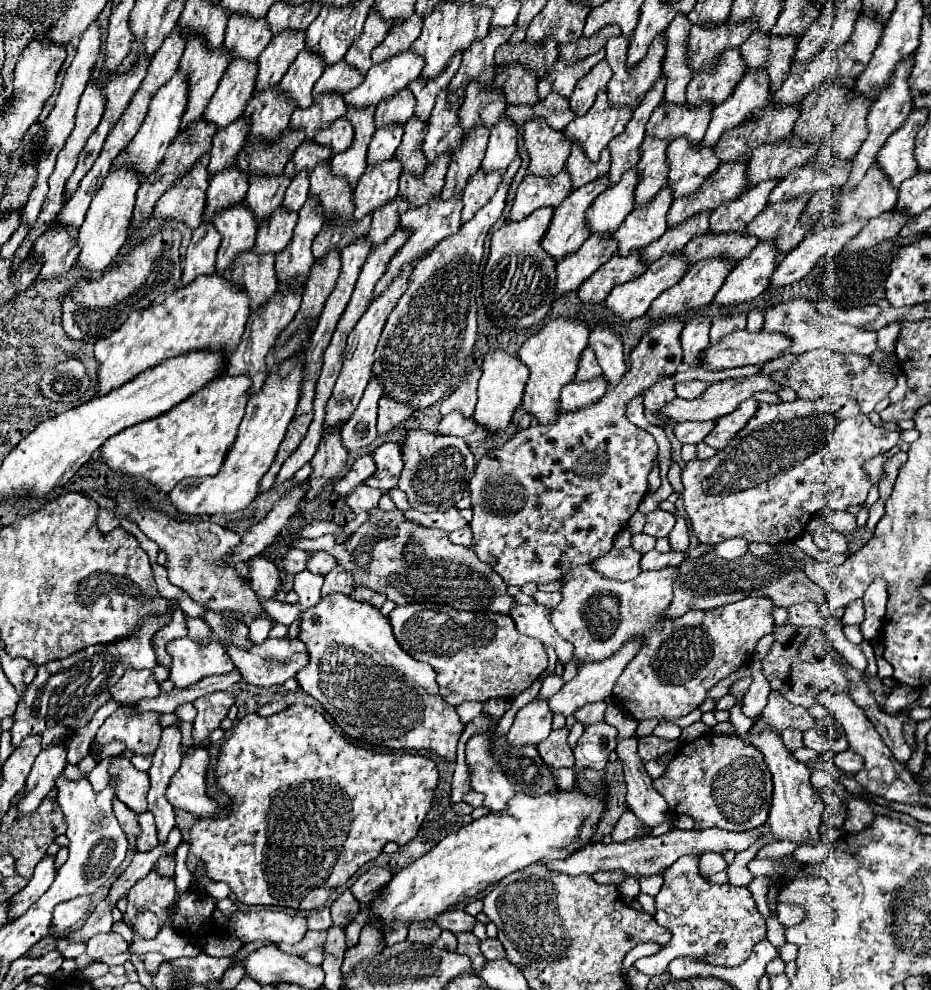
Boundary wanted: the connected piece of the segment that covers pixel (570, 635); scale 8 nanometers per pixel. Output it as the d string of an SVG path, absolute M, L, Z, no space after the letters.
M589 565L575 567L563 575L563 599L551 611L551 623L575 647L573 661L564 666L564 682L577 675L577 659L585 663L603 661L617 653L623 643L639 635L641 649L619 675L613 697L637 721L651 717L677 719L697 709L713 685L743 667L753 655L757 641L773 631L775 623L771 613L775 603L769 597L745 597L743 601L717 609L691 611L677 619L665 619L663 615L673 599L677 575L677 567L665 567L639 573L633 581L623 583L601 577Z

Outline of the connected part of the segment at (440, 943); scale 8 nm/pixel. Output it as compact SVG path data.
M443 931L441 937L437 939L437 943L433 943L433 945L439 947L439 949L455 951L455 947L457 947L457 937L455 937L455 933L451 933L451 931Z

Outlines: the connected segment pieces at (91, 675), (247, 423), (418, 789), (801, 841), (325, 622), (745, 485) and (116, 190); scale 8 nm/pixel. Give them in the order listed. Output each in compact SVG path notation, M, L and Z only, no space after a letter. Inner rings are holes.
M169 615L151 617L139 627L135 635L123 641L109 645L93 645L85 651L77 651L77 655L69 655L69 659L57 659L53 663L43 663L41 667L37 667L37 675L31 685L27 685L13 715L13 749L17 749L19 743L29 735L41 735L47 725L59 723L71 731L85 727L91 721L93 713L101 705L111 701L109 687L113 687L113 683L117 683L117 679L121 679L127 669L153 669L157 665L151 637L165 623L169 623Z
M303 329L281 351L275 351L275 349L269 351L269 355L267 355L267 369L269 369L267 381L265 381L261 393L253 395L253 399L249 399L245 417L239 425L237 439L233 441L233 447L229 449L229 453L225 455L225 463L223 463L221 471L217 473L217 477L183 479L181 483L177 483L173 487L173 491L169 491L169 501L181 515L217 515L217 513L231 515L231 513L245 509L257 497L259 481L269 471L269 467L277 455L279 443L285 437L285 429L295 415L295 407L299 401L299 385L303 379L301 365L305 359L301 355L299 367L293 369L285 379L279 379L275 365L277 365L277 361L287 359L295 353L303 351L307 341L309 341L309 333L307 333L307 329Z
M297 703L297 705L291 705L287 711L271 715L271 717L259 717L257 713L249 713L233 727L231 737L221 747L219 763L217 763L217 783L219 783L221 791L231 795L233 813L227 819L219 819L219 821L217 819L199 819L193 825L191 841L189 841L191 849L189 849L189 859L187 859L189 871L193 871L203 861L207 875L213 881L225 881L231 887L231 891L237 895L237 899L247 905L277 905L277 907L289 907L289 909L297 909L297 911L321 909L327 903L327 899L331 897L331 893L337 887L345 885L345 881L359 869L359 865L375 859L381 853L381 849L385 847L387 841L405 845L417 835L417 831L431 807L437 777L439 777L437 767L427 757L403 755L403 753L385 755L385 753L375 753L375 751L363 749L363 747L355 747L353 743L345 741L343 735L339 735L329 725L329 721L313 707Z
M751 731L753 745L765 755L765 763L773 775L773 801L769 809L769 831L777 841L791 841L795 845L819 845L821 843L821 817L823 817L823 801L813 789L809 781L809 769L805 763L793 759L793 755L785 749L781 737L773 731L753 733Z
M331 595L309 607L301 615L299 639L309 649L309 665L297 673L297 681L305 693L315 697L345 735L363 741L371 747L387 749L431 749L445 761L455 761L457 741L465 729L455 707L439 695L437 673L427 665L407 655L393 637L389 619L373 605L353 601L345 595Z
M823 397L823 399L817 399L817 401L805 401L805 399L797 399L793 403L779 403L779 405L767 405L767 403L761 403L757 415L753 419L749 419L749 423L737 433L737 437L733 439L733 443L729 443L729 447L725 447L723 451L719 451L715 457L711 459L695 459L695 461L689 461L683 469L683 475L681 475L681 481L683 481L683 505L685 505L685 511L687 511L687 517L691 521L691 527L693 527L693 533L695 537L701 541L701 543L719 543L719 541L725 541L729 537L743 537L747 539L749 543L769 543L769 545L777 545L781 541L797 541L807 523L825 507L843 507L843 511L851 505L863 505L865 499L867 499L867 493L871 489L871 483L867 481L867 475L863 471L863 463L879 453L885 453L889 451L893 445L897 445L899 441L899 433L897 431L887 431L883 427L877 427L871 423L871 419L867 415L861 413L859 405L849 399L849 397Z
M113 171L105 177L101 189L97 191L97 195L91 201L91 207L87 211L87 217L79 229L79 237L77 237L77 245L79 245L79 257L77 257L77 267L91 275L97 271L105 271L113 259L117 257L121 245L127 241L127 227L129 227L129 219L135 207L135 193L139 189L139 175L133 171Z

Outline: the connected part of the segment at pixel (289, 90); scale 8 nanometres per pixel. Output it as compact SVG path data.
M303 49L289 67L289 71L285 73L285 77L281 79L281 83L277 85L277 89L285 97L293 99L295 107L309 107L309 103L313 103L311 97L313 85L321 77L323 69L325 69L325 61L313 51Z

